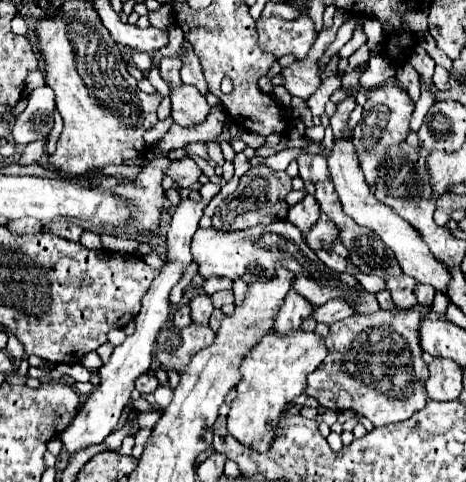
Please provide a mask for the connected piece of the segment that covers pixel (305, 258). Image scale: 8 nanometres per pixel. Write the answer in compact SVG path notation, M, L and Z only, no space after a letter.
M275 221L271 225L251 227L243 233L215 233L215 229L211 227L205 231L197 229L191 243L191 253L193 261L199 263L199 275L203 277L229 277L241 279L251 285L255 281L271 281L275 277L277 265L281 265L295 275L291 289L315 307L331 299L343 299L355 309L355 313L361 315L371 315L381 309L375 293L365 291L351 273L327 269L327 265L319 261L315 251L307 247L301 233L289 221Z

